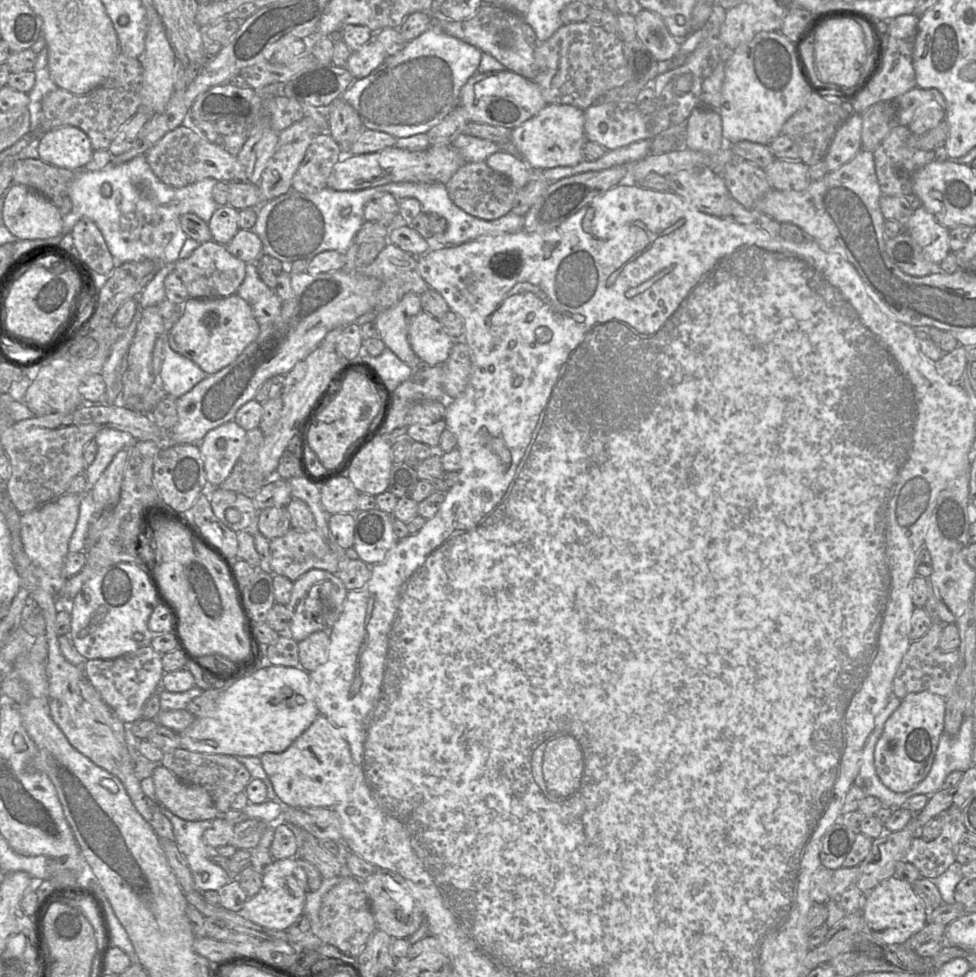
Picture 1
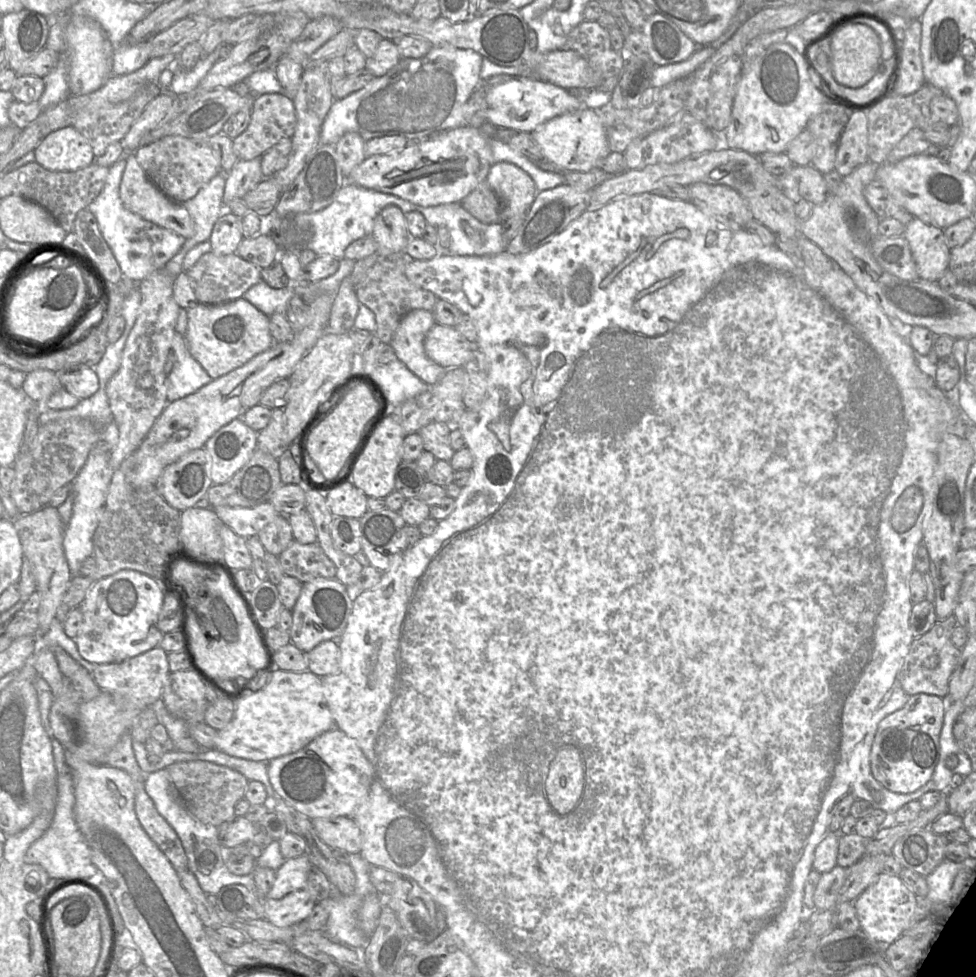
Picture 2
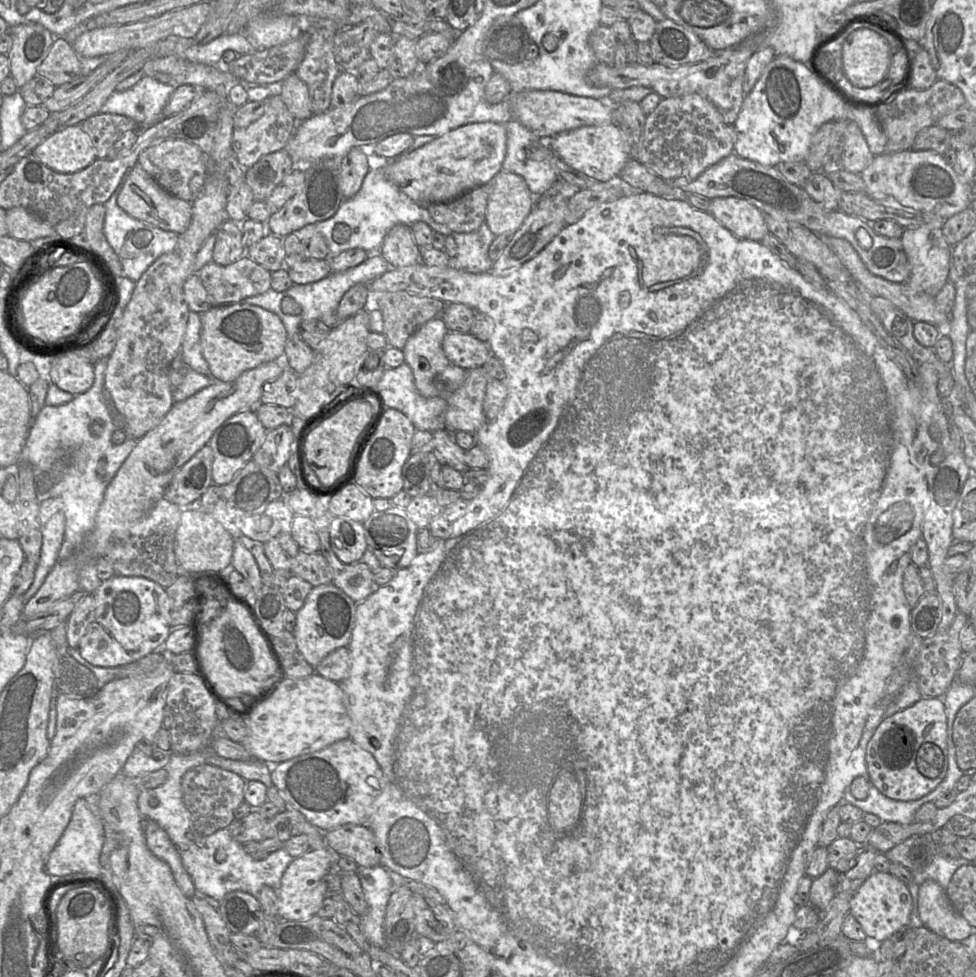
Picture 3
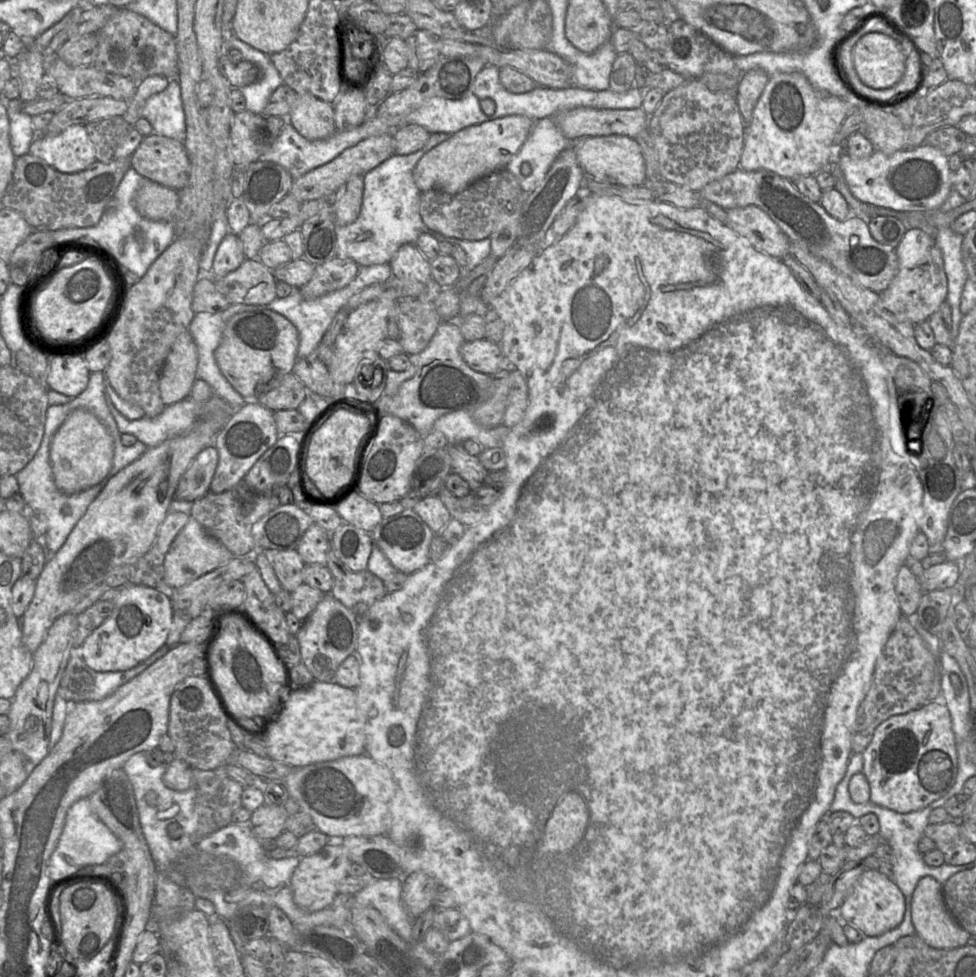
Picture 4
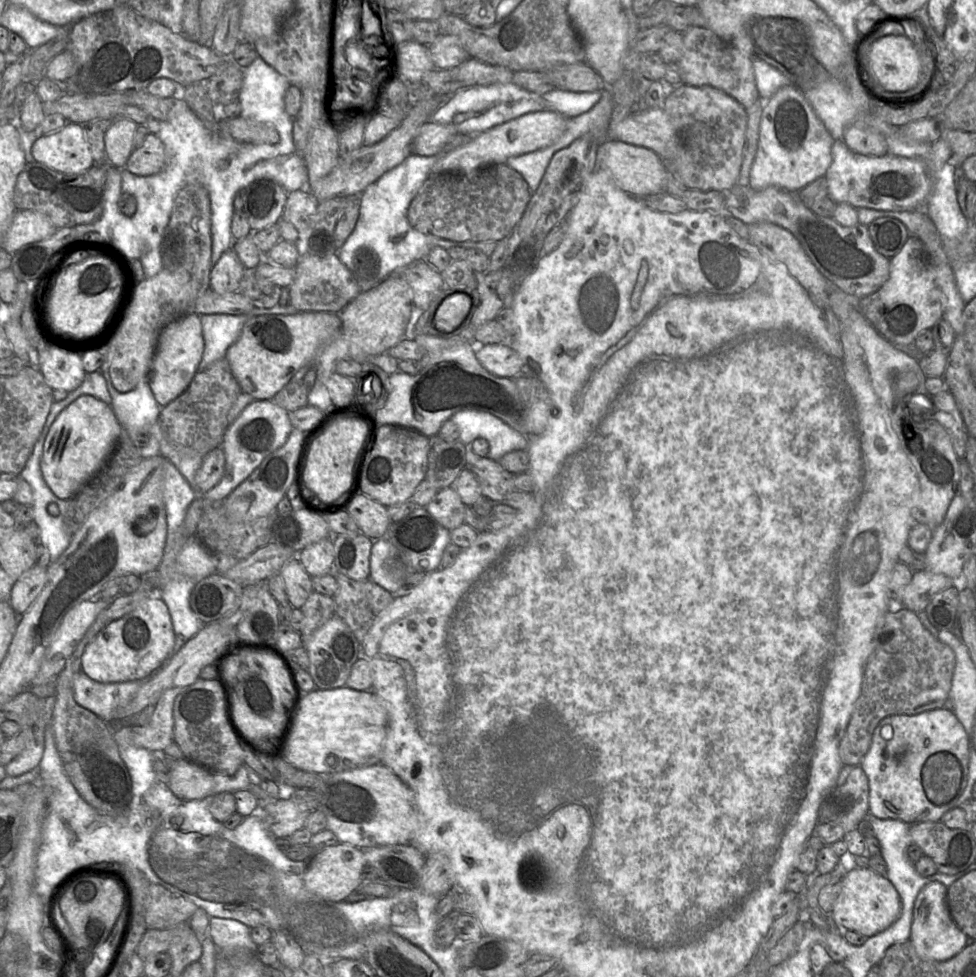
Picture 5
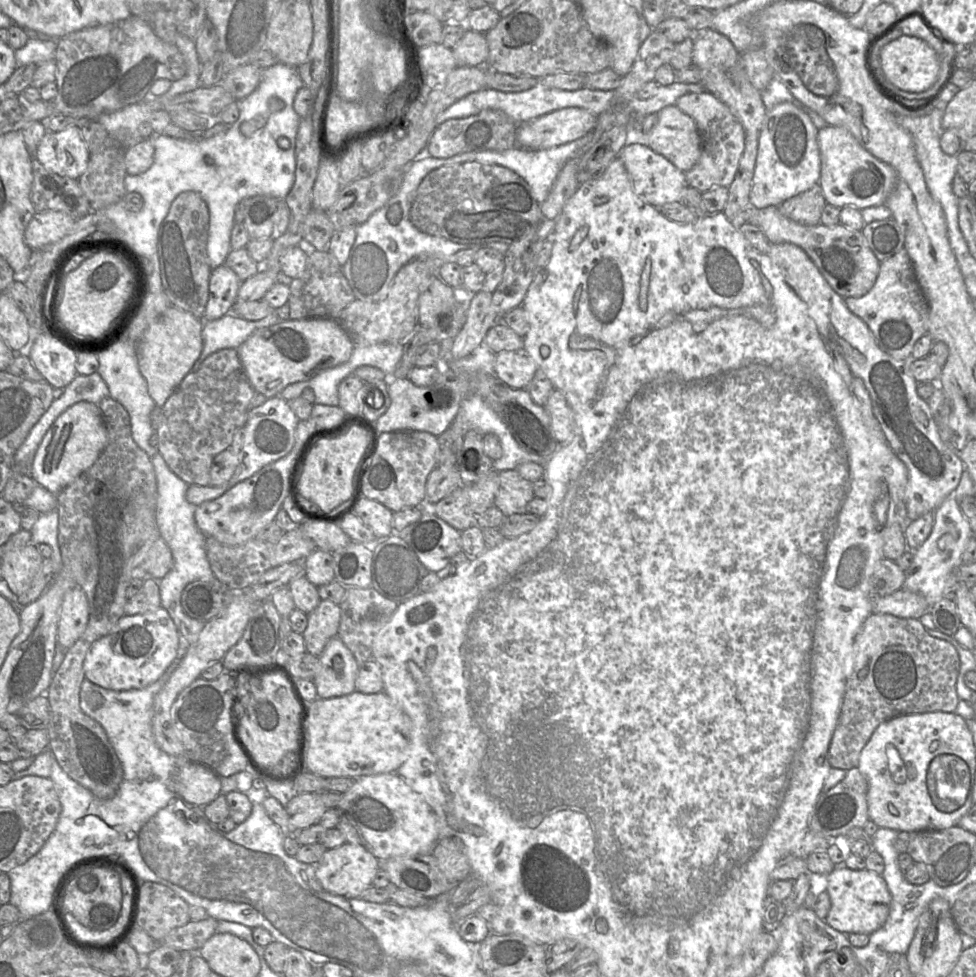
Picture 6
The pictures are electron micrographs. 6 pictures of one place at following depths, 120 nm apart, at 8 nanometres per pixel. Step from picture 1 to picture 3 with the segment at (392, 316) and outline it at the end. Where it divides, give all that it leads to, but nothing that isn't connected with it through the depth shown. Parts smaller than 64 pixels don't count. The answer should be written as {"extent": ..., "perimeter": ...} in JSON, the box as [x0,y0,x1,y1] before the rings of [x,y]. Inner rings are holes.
{"extent":[403,317,467,398],"perimeter":[[[435,317],[423,324],[406,342],[403,353],[405,363],[410,366],[417,391],[426,398],[447,398],[464,382],[467,371],[451,363],[446,357],[442,343],[448,333],[441,317]]]}

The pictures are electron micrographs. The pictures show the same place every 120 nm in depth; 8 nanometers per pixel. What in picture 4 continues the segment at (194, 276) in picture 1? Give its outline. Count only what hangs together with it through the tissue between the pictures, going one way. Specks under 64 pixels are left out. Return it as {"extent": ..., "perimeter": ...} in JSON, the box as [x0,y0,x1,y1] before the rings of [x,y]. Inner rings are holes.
{"extent":[213,258,277,305],"perimeter":[[[246,258],[237,269],[213,279],[216,289],[230,305],[266,305],[277,298],[273,271],[257,258]]]}

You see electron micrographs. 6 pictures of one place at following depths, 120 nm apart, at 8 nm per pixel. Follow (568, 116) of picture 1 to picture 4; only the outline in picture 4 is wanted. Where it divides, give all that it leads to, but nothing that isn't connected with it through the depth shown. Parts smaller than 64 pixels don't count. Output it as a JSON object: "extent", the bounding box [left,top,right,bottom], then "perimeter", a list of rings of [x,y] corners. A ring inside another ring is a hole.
{"extent":[573,135,647,186],"perimeter":[[[623,135],[584,137],[575,141],[573,147],[585,175],[596,181],[622,186],[643,186],[647,179],[645,160],[634,138]]]}

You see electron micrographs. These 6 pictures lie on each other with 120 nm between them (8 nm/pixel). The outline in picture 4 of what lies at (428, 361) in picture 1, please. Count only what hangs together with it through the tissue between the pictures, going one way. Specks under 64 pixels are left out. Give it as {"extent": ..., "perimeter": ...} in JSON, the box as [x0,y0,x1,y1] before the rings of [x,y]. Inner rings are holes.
{"extent":[460,339,511,376],"perimeter":[[[487,339],[465,341],[460,352],[469,367],[490,376],[511,366],[505,357],[501,344]]]}

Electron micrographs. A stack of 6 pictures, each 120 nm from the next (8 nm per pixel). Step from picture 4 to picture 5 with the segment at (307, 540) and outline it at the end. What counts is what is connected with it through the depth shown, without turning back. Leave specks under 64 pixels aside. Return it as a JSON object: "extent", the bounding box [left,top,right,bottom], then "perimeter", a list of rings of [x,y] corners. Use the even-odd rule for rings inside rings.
{"extent":[297,537,334,577],"perimeter":[[[332,537],[319,540],[301,550],[297,558],[311,577],[333,572],[334,545]]]}

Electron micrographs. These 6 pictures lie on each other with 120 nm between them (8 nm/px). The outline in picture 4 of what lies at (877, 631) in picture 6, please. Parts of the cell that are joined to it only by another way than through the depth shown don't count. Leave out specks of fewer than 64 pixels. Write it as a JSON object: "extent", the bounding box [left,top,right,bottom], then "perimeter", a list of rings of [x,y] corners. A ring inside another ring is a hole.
{"extent":[852,615,941,753],"perimeter":[[[901,615],[877,658],[872,682],[857,711],[852,735],[853,753],[862,753],[876,728],[888,718],[905,714],[933,701],[941,691],[940,664],[908,619]]]}

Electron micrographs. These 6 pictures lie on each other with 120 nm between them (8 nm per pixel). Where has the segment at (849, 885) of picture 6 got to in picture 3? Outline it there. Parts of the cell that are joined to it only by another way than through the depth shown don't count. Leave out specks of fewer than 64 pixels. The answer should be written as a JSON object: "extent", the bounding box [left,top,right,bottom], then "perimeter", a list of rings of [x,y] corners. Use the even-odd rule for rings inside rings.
{"extent":[850,871,912,943],"perimeter":[[[874,871],[852,895],[850,913],[861,924],[867,938],[881,943],[908,925],[912,912],[908,885],[889,872]]]}

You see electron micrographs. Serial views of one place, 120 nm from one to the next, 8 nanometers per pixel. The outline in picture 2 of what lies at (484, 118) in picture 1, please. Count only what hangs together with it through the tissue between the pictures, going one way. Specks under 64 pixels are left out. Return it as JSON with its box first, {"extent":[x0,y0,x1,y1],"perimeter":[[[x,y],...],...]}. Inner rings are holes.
{"extent":[482,75,585,133],"perimeter":[[[498,75],[482,82],[485,82],[485,98],[488,105],[486,120],[497,128],[532,133],[554,117],[585,107],[577,93],[536,77]]]}

